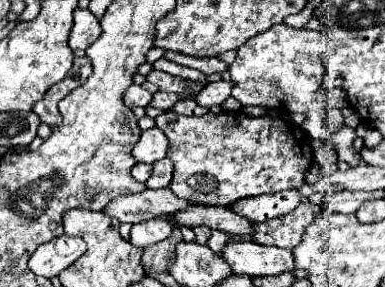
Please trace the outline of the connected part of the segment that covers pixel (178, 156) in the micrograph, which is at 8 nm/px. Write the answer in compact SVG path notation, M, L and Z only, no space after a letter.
M163 112L155 118L155 124L169 138L167 158L175 164L169 188L175 196L193 204L229 206L239 198L301 188L303 176L313 164L309 136L297 124L281 118L251 118L243 112L197 118Z

